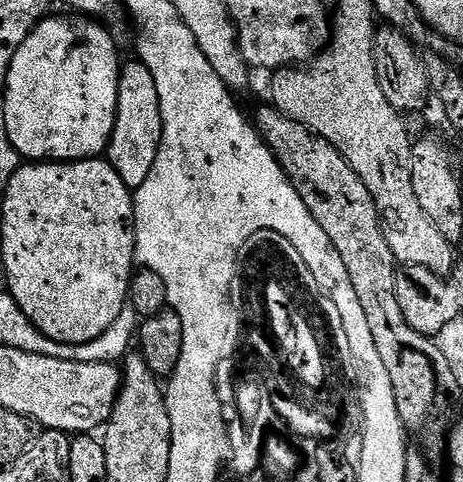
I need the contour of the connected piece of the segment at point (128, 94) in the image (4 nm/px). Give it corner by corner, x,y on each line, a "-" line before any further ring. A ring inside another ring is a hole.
138,60
124,65
119,71
119,91
117,92
117,116
111,143
107,146
106,161
121,176
127,189
134,192
145,184
149,172
153,169
153,160
157,160
157,152
163,135
161,120
161,100
157,96
157,84
153,81
153,72
145,68

